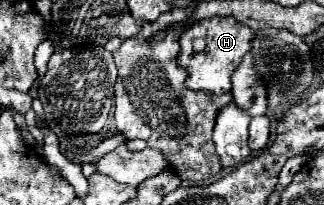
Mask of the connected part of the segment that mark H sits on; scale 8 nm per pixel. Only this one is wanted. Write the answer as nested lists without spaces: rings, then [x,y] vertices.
[[[212,17],[204,21],[196,21],[180,35],[180,53],[178,53],[178,65],[188,71],[188,77],[184,81],[186,89],[196,91],[210,91],[210,93],[226,93],[230,91],[230,77],[236,71],[236,67],[242,63],[242,57],[250,49],[252,29],[246,25],[240,25],[234,17]]]

